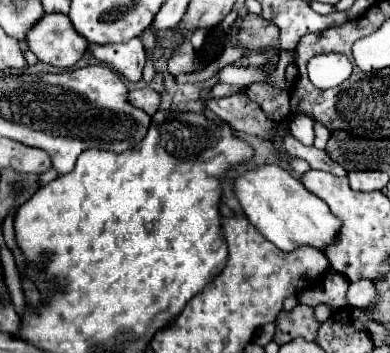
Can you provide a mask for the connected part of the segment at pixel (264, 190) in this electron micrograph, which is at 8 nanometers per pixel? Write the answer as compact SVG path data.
M268 164L260 166L254 172L242 174L236 182L236 196L248 216L248 220L280 250L292 250L298 246L312 246L324 252L330 244L336 242L342 222L330 212L324 200L314 196L296 180L290 172Z

